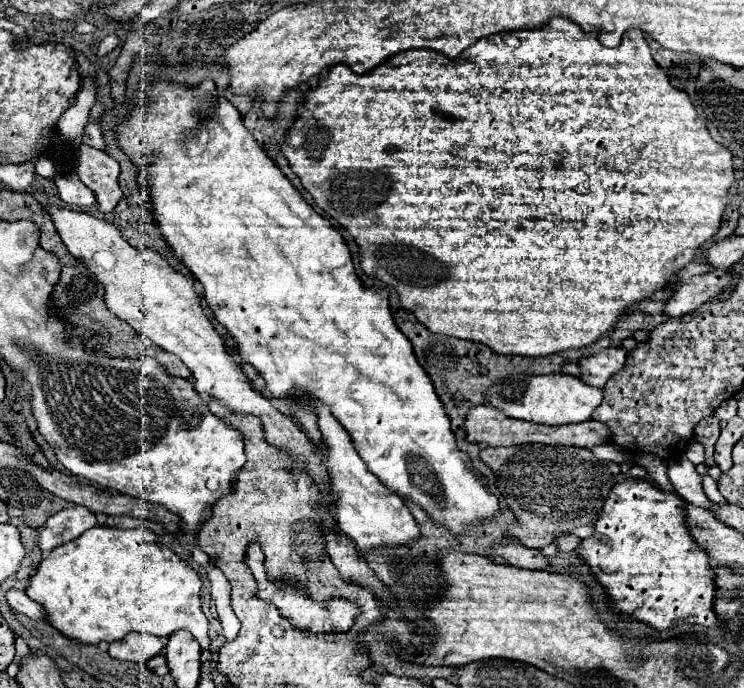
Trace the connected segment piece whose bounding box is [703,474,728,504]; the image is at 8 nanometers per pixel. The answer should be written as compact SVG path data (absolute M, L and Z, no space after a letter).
M703 474L703 486L705 486L705 494L712 502L717 504L728 504L725 498L719 494L717 482L715 482L709 474Z

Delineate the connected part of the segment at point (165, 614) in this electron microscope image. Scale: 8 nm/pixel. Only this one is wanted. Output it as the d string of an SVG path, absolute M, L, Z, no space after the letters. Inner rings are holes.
M95 526L79 538L51 550L49 556L39 562L25 590L31 600L41 604L45 620L63 632L63 636L79 644L115 642L125 638L129 632L169 636L177 630L187 630L195 636L201 648L207 650L207 618L201 612L199 592L201 580L197 572L181 556L165 546L161 548L151 530L119 530L107 526Z

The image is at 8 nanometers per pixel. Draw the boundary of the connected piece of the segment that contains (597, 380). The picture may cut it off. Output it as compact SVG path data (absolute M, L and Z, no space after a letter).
M605 348L593 356L581 358L579 360L579 378L585 384L603 388L603 384L609 380L609 376L613 376L615 372L619 372L625 366L627 360L627 350L623 348Z

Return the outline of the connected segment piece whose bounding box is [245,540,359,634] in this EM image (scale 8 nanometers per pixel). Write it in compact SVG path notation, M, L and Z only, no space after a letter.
M253 540L249 546L247 546L247 556L245 556L245 564L249 568L249 572L253 574L255 582L257 582L257 598L265 600L265 602L271 602L279 608L279 612L283 614L283 618L287 618L295 628L301 628L301 630L311 630L315 634L325 634L325 632L349 632L355 618L359 616L359 606L345 600L345 598L331 598L329 602L315 602L311 600L307 588L303 586L293 586L293 584L285 584L285 586L277 586L273 584L273 580L269 578L265 566L263 566L263 552L259 548L259 542Z

